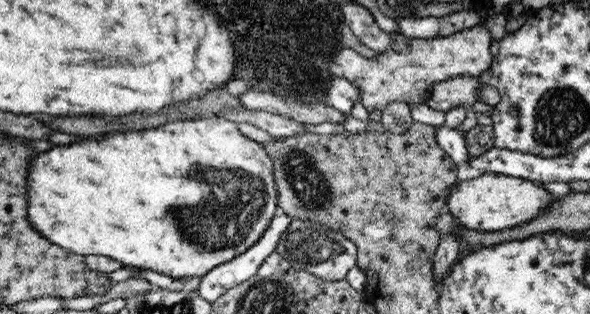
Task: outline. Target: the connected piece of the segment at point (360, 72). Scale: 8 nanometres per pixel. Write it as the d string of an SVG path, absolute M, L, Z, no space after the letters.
M483 22L446 38L416 38L408 42L409 48L404 53L388 49L376 58L364 58L350 48L342 48L330 64L330 73L349 80L362 93L362 105L372 112L386 108L390 102L404 102L408 106L422 104L431 84L458 77L479 77L490 68L495 58L490 52L491 35Z

